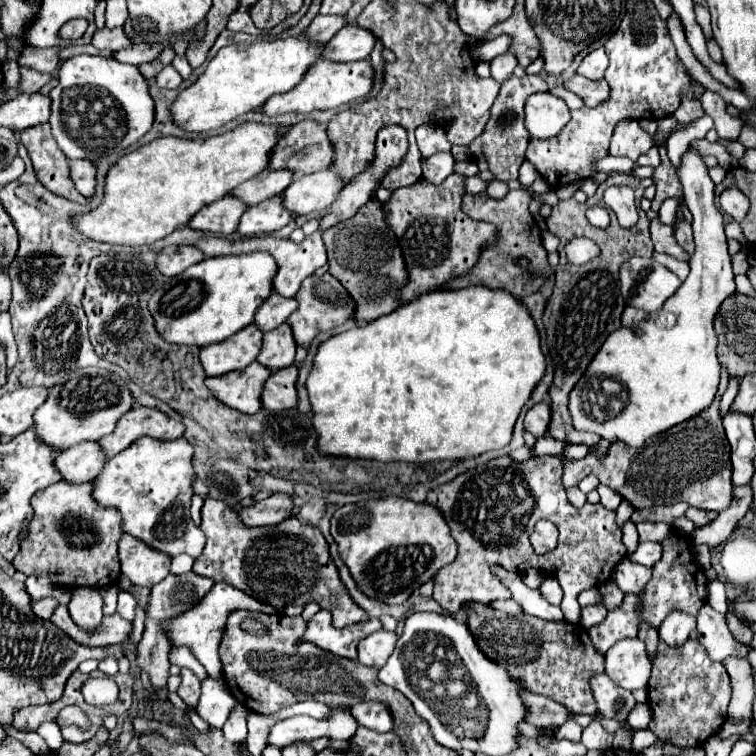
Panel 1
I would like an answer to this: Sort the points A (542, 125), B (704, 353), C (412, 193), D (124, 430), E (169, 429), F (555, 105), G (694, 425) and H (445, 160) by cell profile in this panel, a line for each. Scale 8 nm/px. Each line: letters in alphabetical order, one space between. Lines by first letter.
A F
B
C
D E
G
H

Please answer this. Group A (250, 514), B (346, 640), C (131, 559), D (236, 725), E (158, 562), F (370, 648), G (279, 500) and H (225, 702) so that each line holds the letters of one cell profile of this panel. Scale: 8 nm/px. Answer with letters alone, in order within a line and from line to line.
A G
B
C E
D
F
H

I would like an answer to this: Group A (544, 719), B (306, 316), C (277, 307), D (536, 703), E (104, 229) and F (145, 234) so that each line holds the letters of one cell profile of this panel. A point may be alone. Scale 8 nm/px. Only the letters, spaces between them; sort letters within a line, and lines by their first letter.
A D
B
C
E F

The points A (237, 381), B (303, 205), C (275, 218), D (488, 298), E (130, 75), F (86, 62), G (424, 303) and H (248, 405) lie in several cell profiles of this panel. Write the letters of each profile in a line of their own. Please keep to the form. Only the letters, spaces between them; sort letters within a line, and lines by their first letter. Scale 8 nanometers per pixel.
A H
B
C
D G
E F

